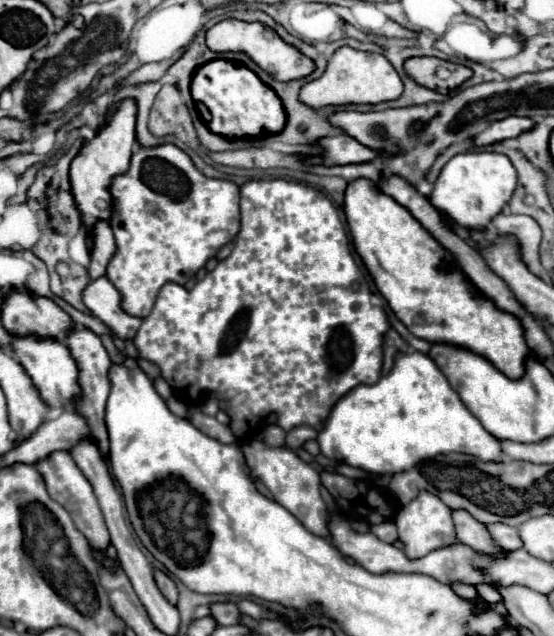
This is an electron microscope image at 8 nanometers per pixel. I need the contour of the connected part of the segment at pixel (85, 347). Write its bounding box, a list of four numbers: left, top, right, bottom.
[66,326,112,454]

